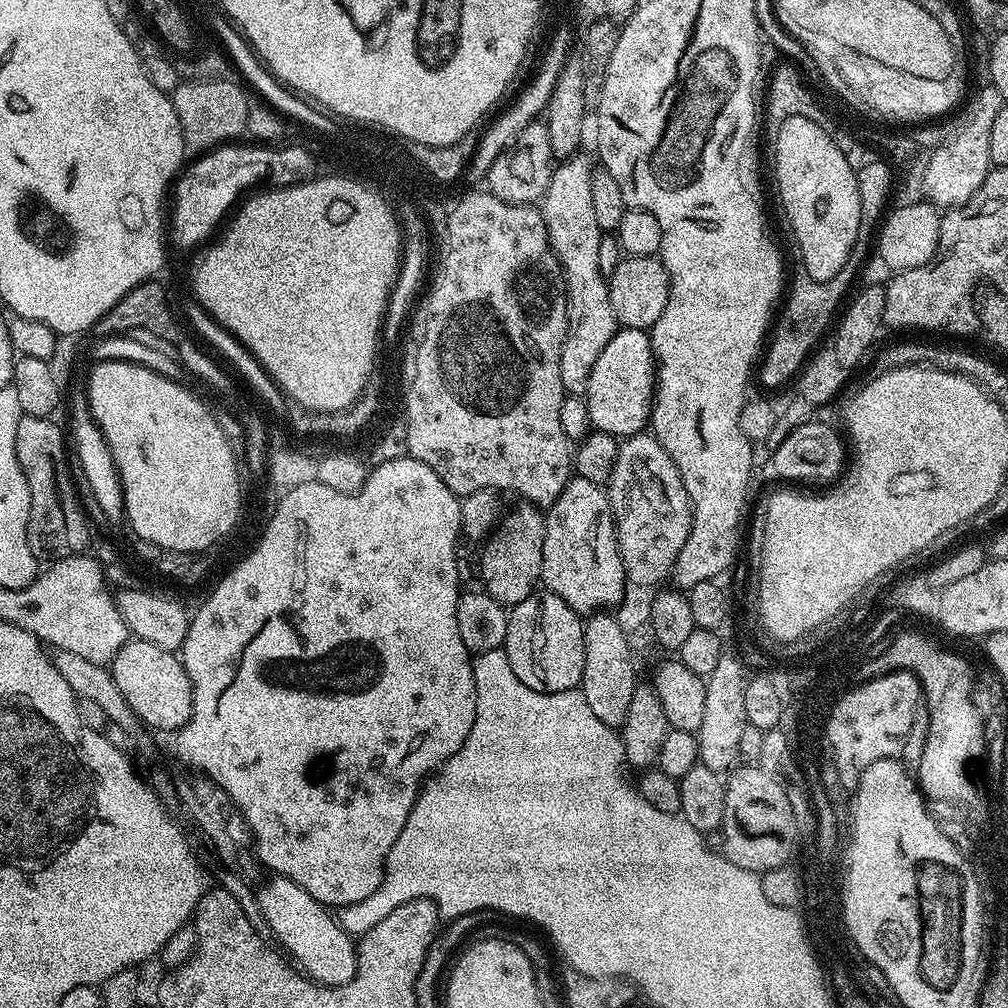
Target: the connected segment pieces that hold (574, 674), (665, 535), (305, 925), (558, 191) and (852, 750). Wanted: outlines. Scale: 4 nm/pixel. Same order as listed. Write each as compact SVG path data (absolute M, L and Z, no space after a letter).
M537 590L522 602L511 605L502 651L510 658L510 670L530 690L571 692L584 673L584 625L581 613L547 590Z
M651 434L627 437L618 450L606 491L627 583L660 584L664 579L667 581L692 529L692 503L686 494L686 486L682 486L682 474L670 454L662 450Z
M277 875L271 879L269 884L258 888L262 914L272 931L271 939L281 949L286 948L315 983L323 984L325 988L337 988L351 982L356 976L357 945L353 937L349 936L339 919L325 905L310 898L298 882Z
M577 154L555 165L542 201L548 237L552 240L552 249L556 252L557 258L564 265L564 281L568 287L568 333L566 342L562 346L560 377L565 393L569 396L584 396L587 393L590 370L594 370L594 362L598 362L598 354L606 350L606 342L610 342L610 338L614 338L614 334L618 331L614 306L610 306L608 281L602 274L602 270L598 270L598 246L602 233L598 214L594 210L594 190L592 189L594 165L591 158L584 155Z
M895 670L888 679L852 693L836 709L836 716L832 720L831 740L835 744L839 769L853 786L860 783L860 775L874 762L899 757L902 750L899 745L900 736L910 723L908 712L918 707L920 699L920 679L912 672Z

